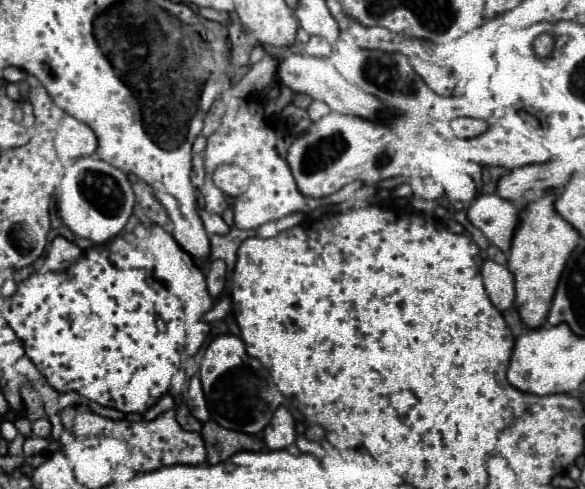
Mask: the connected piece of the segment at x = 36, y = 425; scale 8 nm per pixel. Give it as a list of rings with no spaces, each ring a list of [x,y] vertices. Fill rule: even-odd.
[[[38,419],[32,423],[32,435],[36,435],[36,437],[48,437],[50,429],[52,429],[52,425],[48,419]]]

